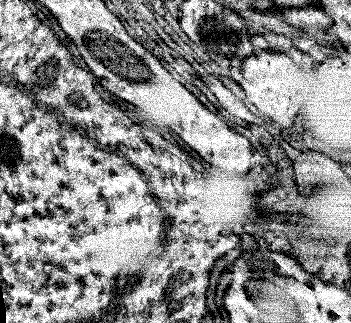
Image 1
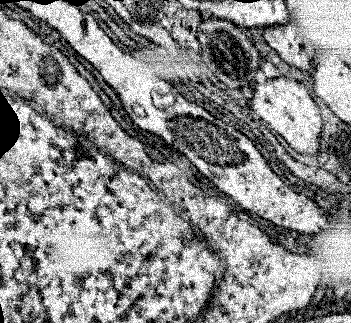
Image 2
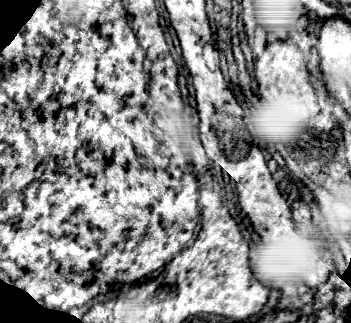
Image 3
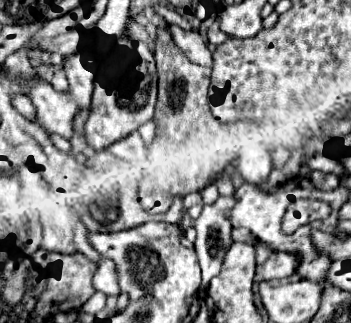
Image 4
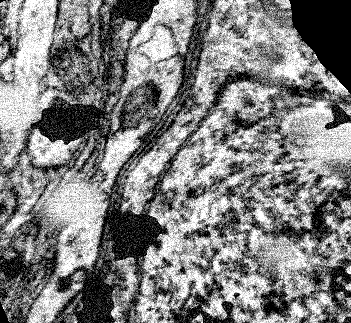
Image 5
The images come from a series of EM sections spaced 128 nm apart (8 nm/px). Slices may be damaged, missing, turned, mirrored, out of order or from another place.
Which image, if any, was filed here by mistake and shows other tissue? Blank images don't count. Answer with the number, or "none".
4

